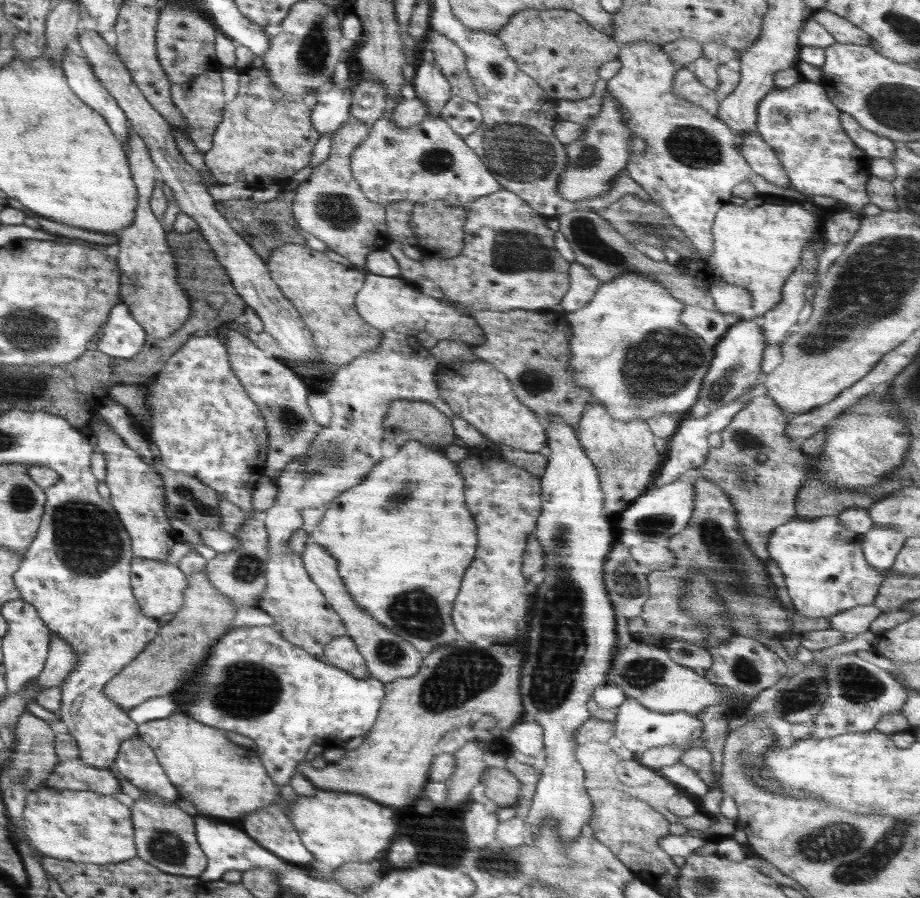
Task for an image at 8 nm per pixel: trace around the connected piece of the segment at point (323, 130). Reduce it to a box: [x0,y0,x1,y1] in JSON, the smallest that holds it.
[310,83,354,136]

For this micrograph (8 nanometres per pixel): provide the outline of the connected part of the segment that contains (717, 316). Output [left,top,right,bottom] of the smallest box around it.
[680,305,727,346]

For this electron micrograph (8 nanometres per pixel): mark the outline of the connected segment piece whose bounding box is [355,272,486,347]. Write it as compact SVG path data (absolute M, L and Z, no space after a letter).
M368 272L364 286L356 294L355 305L358 314L381 331L401 332L412 337L424 332L439 341L452 340L474 347L486 342L483 330L472 317L453 310L437 298L425 295L415 284L412 287L409 281L400 277L378 276Z

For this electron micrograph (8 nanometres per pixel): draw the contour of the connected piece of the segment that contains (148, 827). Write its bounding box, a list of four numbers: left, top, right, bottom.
[134,790,208,878]

